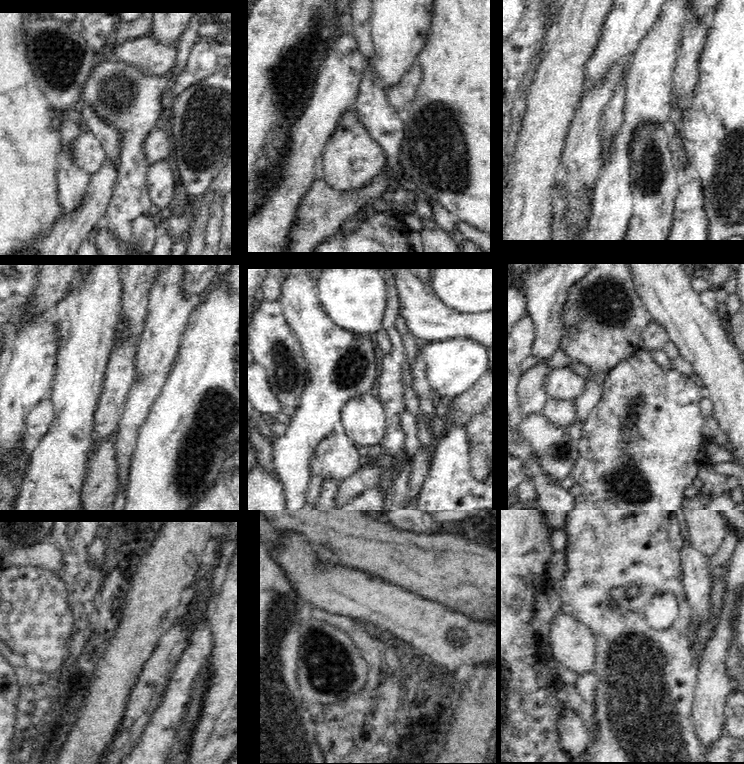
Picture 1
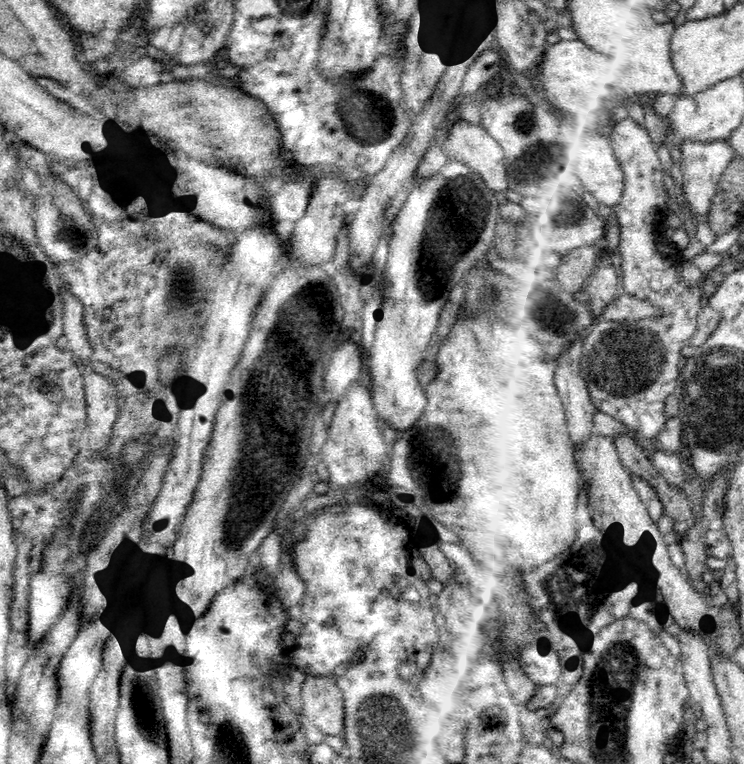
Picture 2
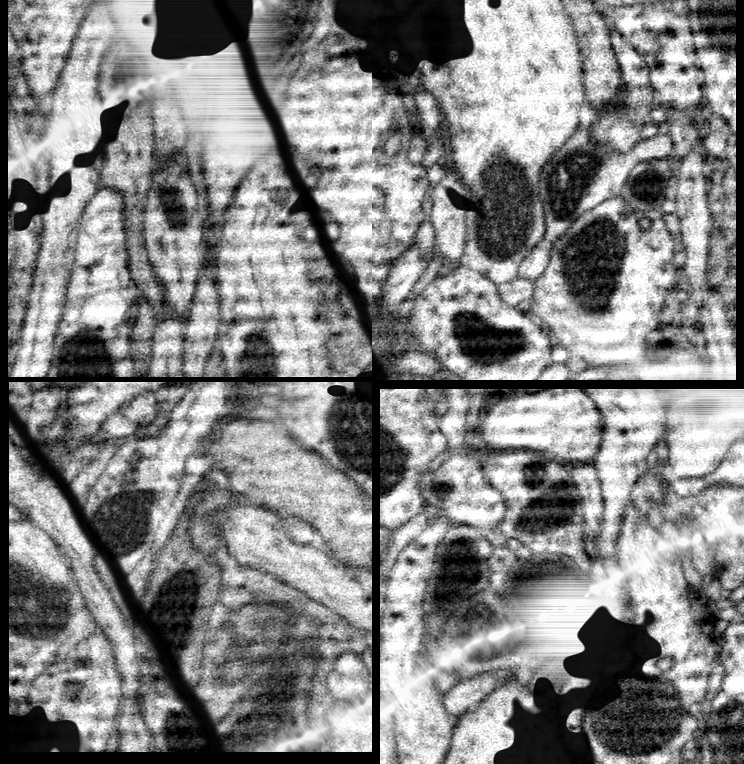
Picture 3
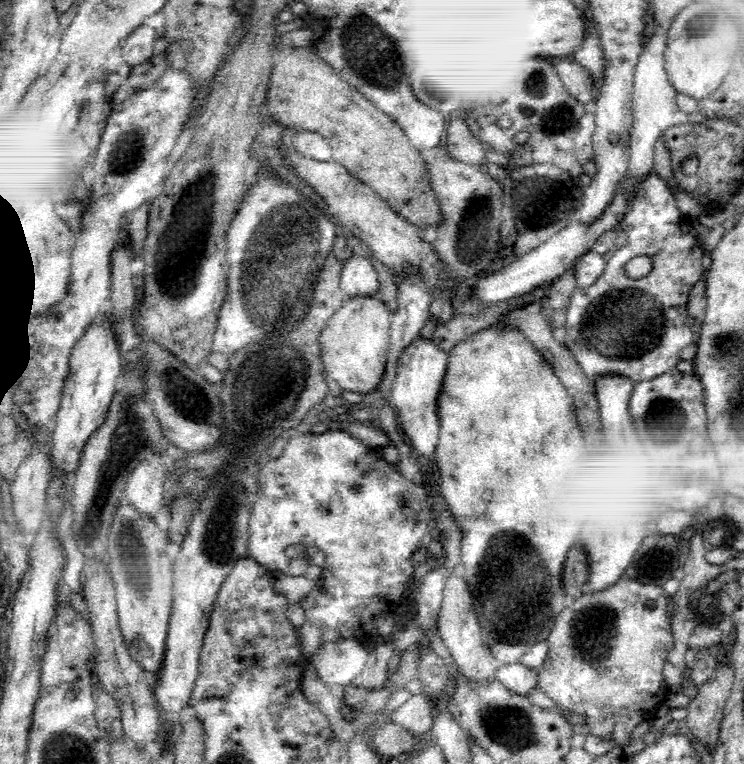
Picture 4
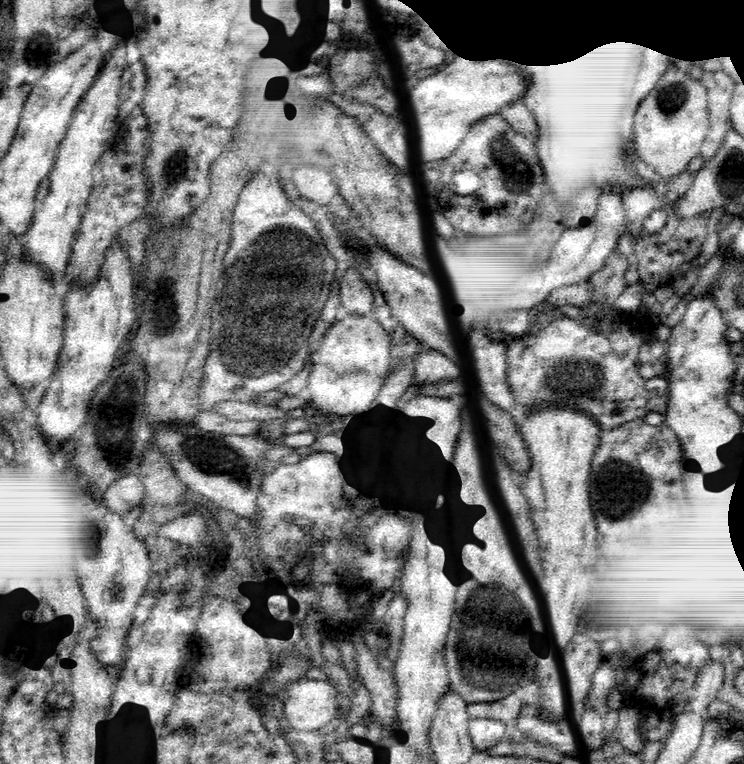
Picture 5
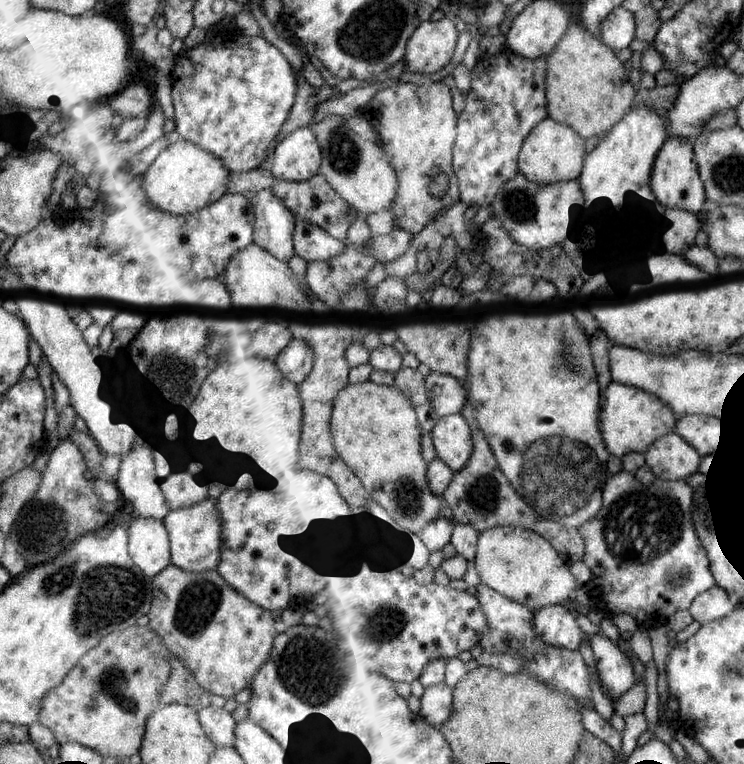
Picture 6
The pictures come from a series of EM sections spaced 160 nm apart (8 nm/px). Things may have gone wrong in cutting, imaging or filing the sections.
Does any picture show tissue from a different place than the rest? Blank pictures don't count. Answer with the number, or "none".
6

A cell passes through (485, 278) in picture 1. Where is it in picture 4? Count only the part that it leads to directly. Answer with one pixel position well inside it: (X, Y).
(701, 45)

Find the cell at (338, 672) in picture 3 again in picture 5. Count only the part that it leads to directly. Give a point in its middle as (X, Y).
(356, 296)

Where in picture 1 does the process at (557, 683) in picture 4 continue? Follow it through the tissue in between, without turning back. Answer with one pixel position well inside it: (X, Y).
(640, 448)

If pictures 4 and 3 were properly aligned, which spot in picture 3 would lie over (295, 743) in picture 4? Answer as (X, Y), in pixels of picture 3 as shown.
(325, 342)

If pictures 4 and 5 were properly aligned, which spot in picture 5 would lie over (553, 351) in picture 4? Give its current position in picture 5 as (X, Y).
(498, 410)

